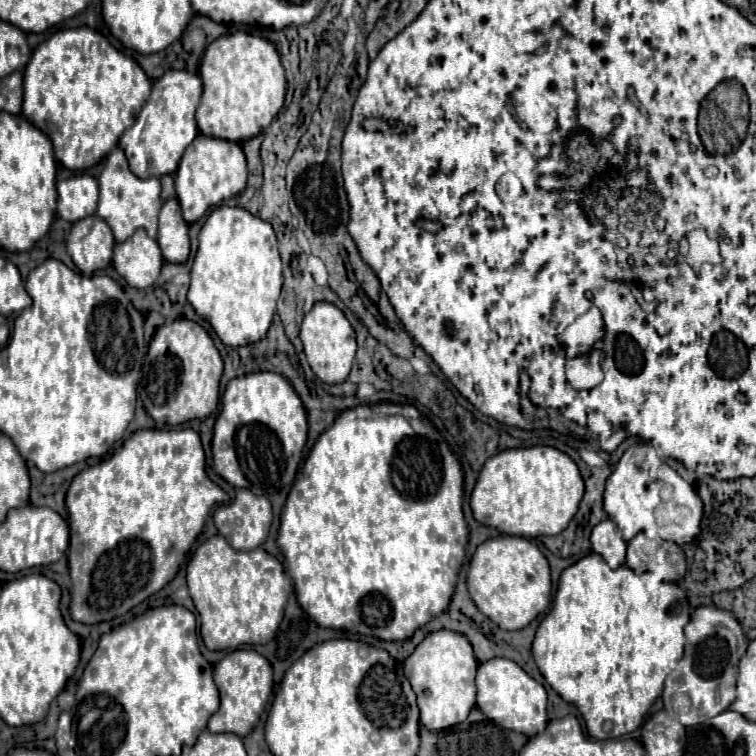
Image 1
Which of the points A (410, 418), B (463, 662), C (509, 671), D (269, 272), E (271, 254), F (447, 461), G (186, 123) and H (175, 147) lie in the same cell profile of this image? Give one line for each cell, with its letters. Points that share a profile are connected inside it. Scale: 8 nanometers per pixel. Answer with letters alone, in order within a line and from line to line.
A F
B
C
D E
G H

